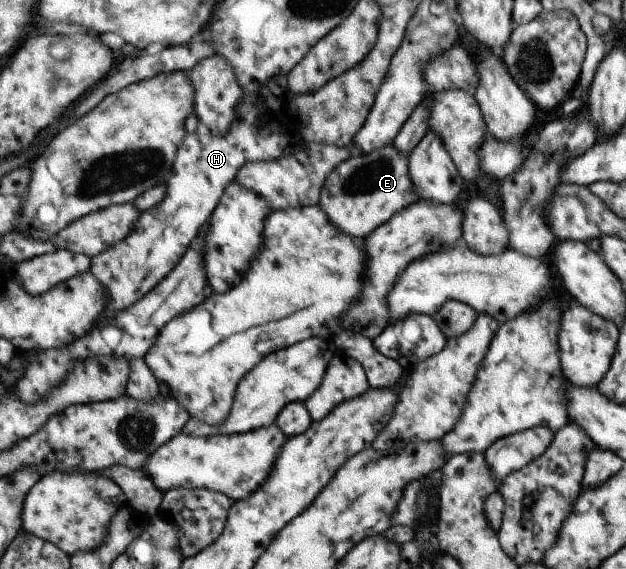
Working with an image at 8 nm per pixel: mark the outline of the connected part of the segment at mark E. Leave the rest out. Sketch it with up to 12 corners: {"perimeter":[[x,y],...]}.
{"perimeter":[[387,146],[340,163],[319,206],[362,239],[420,202]]}

